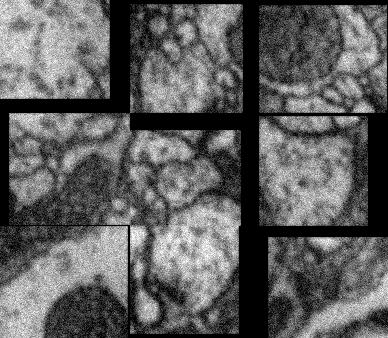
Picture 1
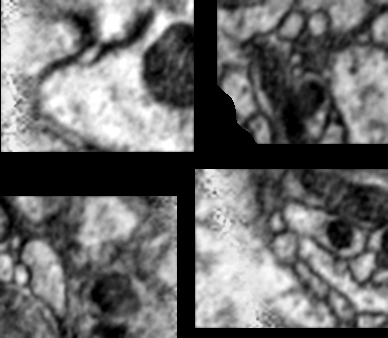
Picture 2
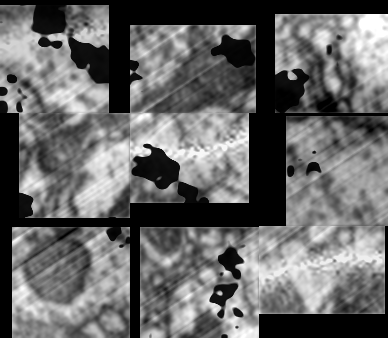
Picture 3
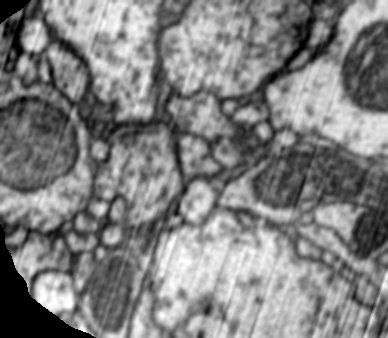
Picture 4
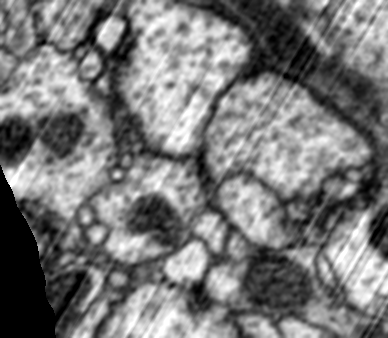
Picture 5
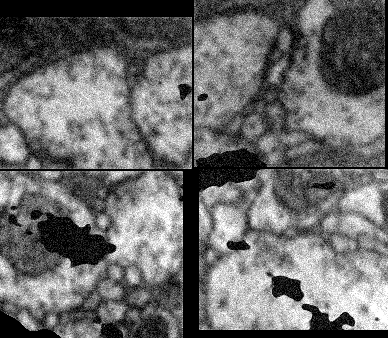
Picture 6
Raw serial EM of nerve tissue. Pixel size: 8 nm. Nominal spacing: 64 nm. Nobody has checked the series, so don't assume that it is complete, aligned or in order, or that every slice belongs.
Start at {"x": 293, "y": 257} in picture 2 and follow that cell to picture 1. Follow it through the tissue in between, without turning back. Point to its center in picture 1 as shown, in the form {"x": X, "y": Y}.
{"x": 28, "y": 145}

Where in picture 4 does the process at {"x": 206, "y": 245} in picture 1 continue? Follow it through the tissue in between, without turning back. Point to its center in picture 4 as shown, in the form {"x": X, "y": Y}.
{"x": 228, "y": 44}

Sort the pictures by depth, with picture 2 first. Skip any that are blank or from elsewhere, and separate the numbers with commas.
2, 1, 4, 6, 3, 5

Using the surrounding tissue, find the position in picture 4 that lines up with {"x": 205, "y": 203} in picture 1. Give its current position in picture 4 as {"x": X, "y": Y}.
{"x": 189, "y": 80}

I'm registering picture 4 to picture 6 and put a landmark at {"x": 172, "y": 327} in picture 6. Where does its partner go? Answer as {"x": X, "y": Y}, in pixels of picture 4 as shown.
{"x": 136, "y": 275}

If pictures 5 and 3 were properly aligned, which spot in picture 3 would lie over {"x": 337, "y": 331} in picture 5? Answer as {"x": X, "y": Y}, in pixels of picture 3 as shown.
{"x": 73, "y": 121}

